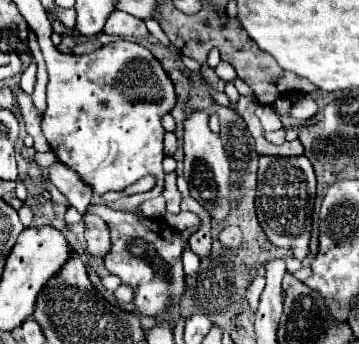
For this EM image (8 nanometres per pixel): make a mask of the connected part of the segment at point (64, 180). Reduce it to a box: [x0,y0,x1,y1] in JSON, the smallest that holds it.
[47,163,91,215]

